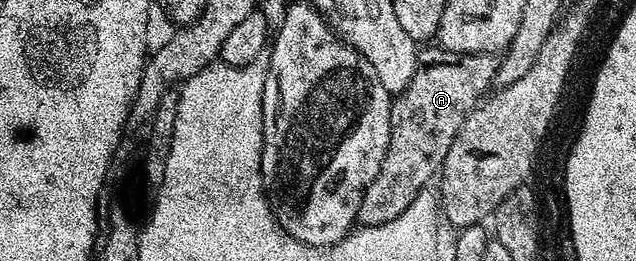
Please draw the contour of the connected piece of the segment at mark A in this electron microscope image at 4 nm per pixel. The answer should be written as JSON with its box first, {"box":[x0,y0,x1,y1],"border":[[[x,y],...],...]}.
{"box":[359,49,500,227],"border":[[[442,49],[426,50],[420,50],[421,66],[411,84],[402,95],[394,96],[389,149],[379,170],[381,177],[375,178],[377,185],[370,183],[363,195],[365,205],[359,206],[360,224],[369,221],[372,227],[379,225],[379,221],[393,221],[393,217],[401,217],[413,205],[413,197],[440,174],[449,145],[453,145],[469,113],[492,90],[500,62],[495,55],[455,55]]]}

